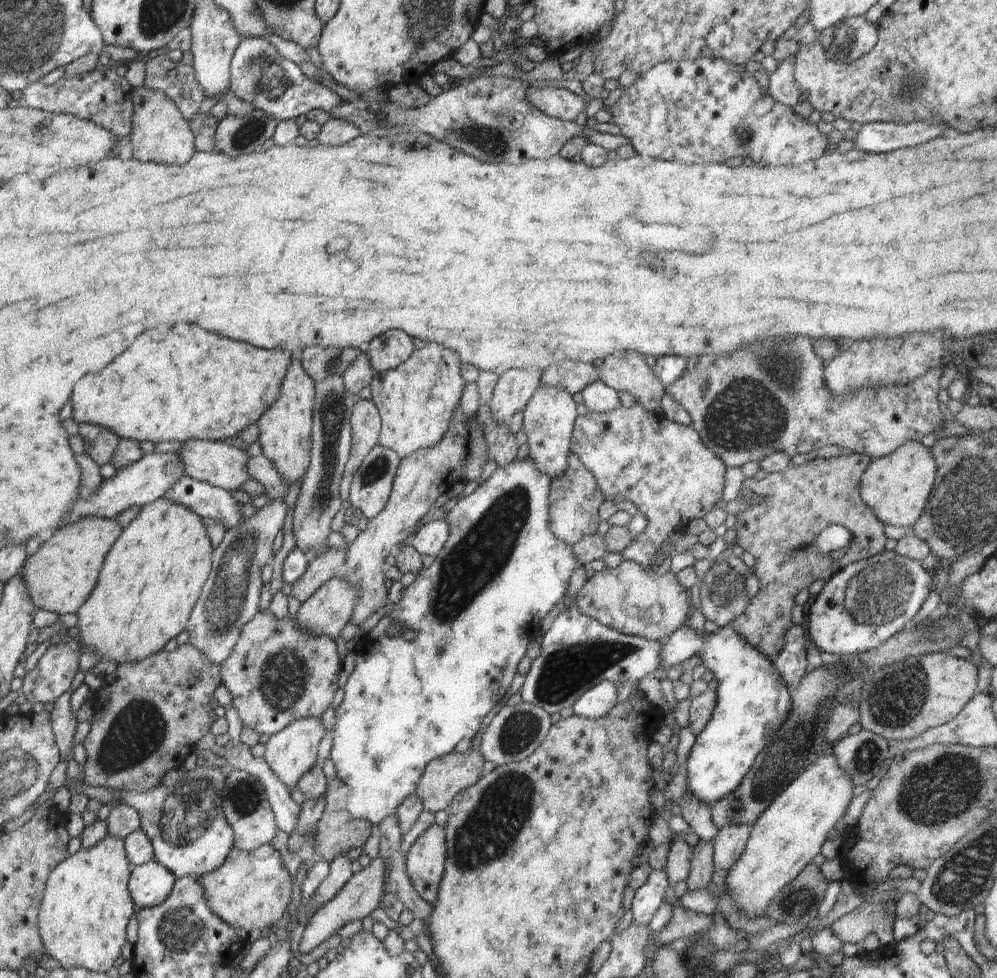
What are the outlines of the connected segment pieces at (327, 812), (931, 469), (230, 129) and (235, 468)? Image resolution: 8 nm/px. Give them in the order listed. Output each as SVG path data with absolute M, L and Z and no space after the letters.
M337 776L328 779L323 815L316 826L313 843L315 857L320 857L328 863L357 847L364 847L375 829L370 821L353 817L347 811L346 795L347 786L342 780Z
M906 441L891 454L874 459L862 476L859 496L884 525L913 528L922 516L936 480L936 466L930 449L921 442Z
M258 109L244 117L226 115L215 132L216 151L239 157L261 150L262 144L272 138L277 122L275 116Z
M187 440L183 442L178 456L183 462L185 474L190 478L227 491L240 489L241 484L244 484L248 479L252 479L247 472L246 464L250 456L246 451L230 446L225 441Z

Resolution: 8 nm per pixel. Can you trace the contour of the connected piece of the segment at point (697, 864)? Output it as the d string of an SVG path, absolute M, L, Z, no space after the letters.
M699 840L692 847L692 860L690 860L690 875L686 878L688 892L708 889L712 882L714 868L712 868L713 842Z

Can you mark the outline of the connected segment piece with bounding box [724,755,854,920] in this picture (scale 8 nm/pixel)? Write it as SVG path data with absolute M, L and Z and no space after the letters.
M833 755L821 756L764 810L751 827L744 853L724 880L727 894L746 919L755 920L766 913L778 890L790 884L821 854L828 832L843 822L853 800L853 789L852 778L838 767L838 760Z

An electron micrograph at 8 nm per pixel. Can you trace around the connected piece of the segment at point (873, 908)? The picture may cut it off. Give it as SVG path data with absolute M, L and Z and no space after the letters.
M862 902L850 914L838 918L830 929L842 942L854 942L862 946L869 934L876 934L880 945L893 944L896 942L892 934L894 922L886 912L886 906L891 902Z

